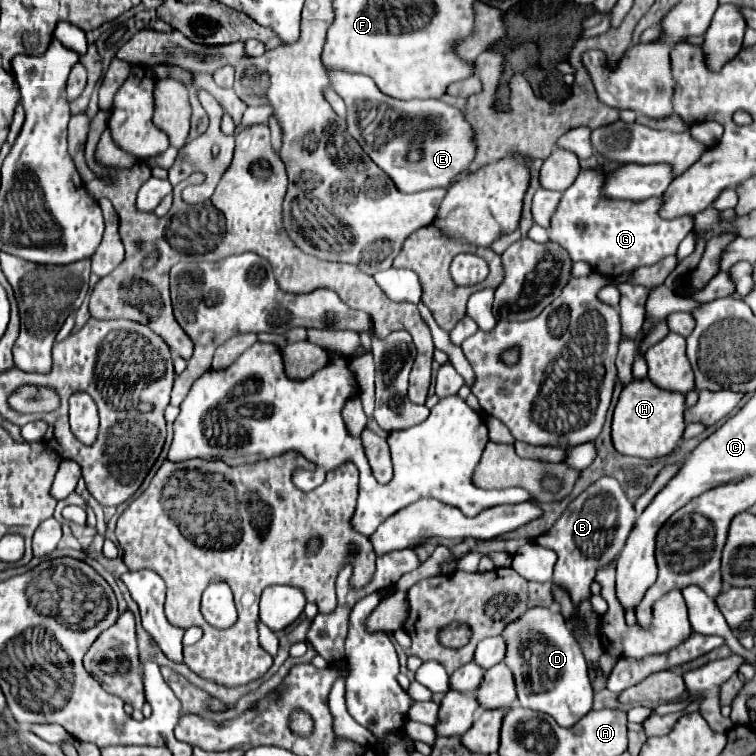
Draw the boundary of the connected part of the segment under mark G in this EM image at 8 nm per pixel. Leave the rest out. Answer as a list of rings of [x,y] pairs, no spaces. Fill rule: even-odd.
[[[602,169],[580,171],[576,181],[564,191],[558,209],[554,211],[550,221],[550,241],[562,245],[562,249],[570,253],[572,261],[584,261],[604,277],[616,279],[638,267],[654,265],[664,257],[674,255],[678,243],[692,229],[692,217],[680,217],[674,221],[660,219],[658,197],[644,201],[604,199],[600,187]]]

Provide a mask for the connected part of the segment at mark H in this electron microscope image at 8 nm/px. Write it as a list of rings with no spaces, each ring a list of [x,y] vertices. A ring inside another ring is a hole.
[[[634,379],[620,393],[612,417],[612,443],[622,455],[656,459],[668,455],[680,441],[684,431],[684,395],[664,391],[652,385],[650,379]]]

